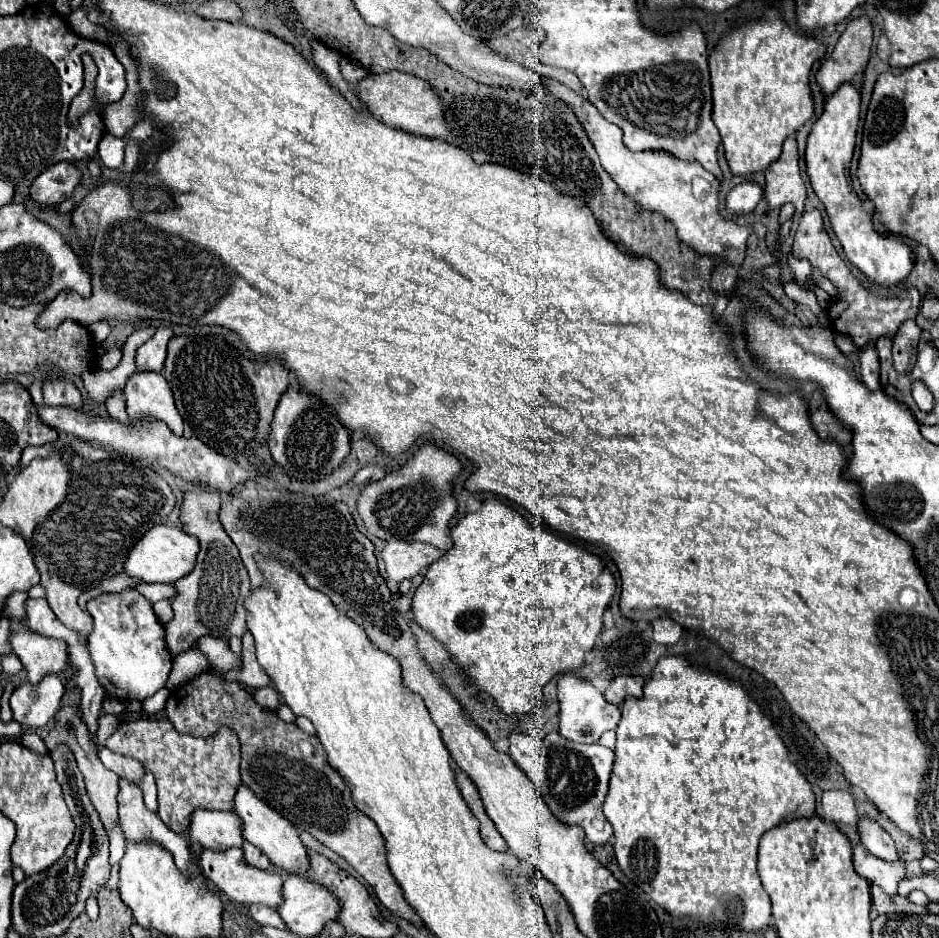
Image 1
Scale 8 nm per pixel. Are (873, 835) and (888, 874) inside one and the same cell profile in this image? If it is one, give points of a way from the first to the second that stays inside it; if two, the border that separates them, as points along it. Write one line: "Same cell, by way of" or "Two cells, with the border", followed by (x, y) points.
Two cells, with the border (860, 844), (863, 844), (873, 855), (875, 855), (875, 857), (878, 857), (879, 859), (884, 859), (885, 861), (894, 864), (900, 863), (902, 861)

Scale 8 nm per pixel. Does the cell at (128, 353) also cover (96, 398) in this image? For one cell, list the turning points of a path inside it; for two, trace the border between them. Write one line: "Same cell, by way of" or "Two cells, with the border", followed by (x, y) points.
Same cell, by way of (115, 382)

